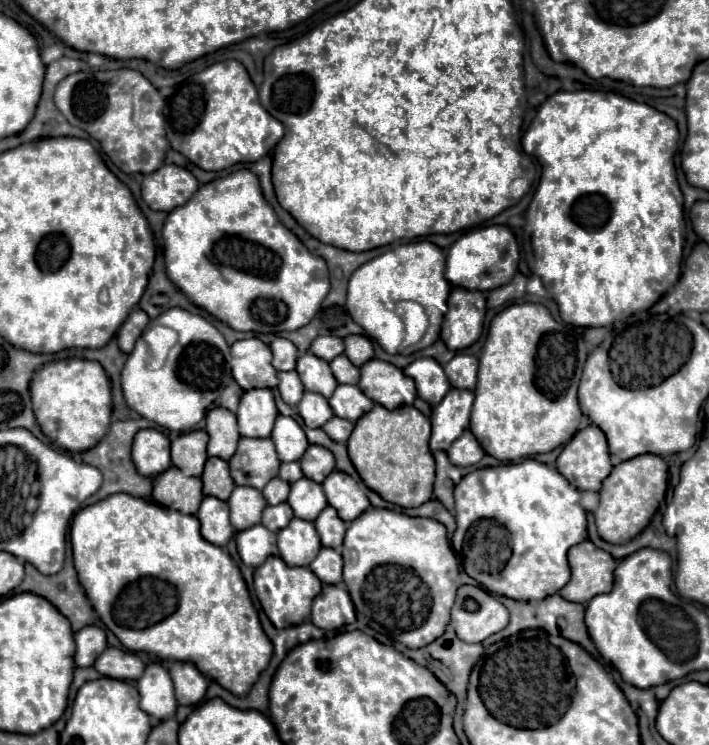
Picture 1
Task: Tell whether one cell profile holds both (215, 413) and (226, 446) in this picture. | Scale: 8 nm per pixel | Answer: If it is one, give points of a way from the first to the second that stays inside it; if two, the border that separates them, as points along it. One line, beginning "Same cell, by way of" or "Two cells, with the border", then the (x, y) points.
Same cell, by way of (231, 431)

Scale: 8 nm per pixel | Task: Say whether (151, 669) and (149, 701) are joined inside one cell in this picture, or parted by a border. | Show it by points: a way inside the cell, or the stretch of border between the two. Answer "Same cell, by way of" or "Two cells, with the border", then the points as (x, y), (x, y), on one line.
Same cell, by way of (161, 684)

